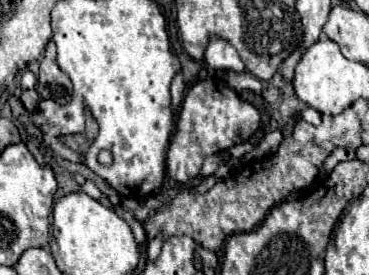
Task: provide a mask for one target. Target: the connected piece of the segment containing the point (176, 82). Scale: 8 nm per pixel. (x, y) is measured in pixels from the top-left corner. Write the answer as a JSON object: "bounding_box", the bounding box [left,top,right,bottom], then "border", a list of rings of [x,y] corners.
{"bounding_box":[171,72,183,112],"border":[[[179,72],[175,78],[173,78],[173,84],[171,84],[171,98],[173,98],[173,112],[177,112],[179,104],[181,104],[181,82],[183,82],[183,74]]]}

